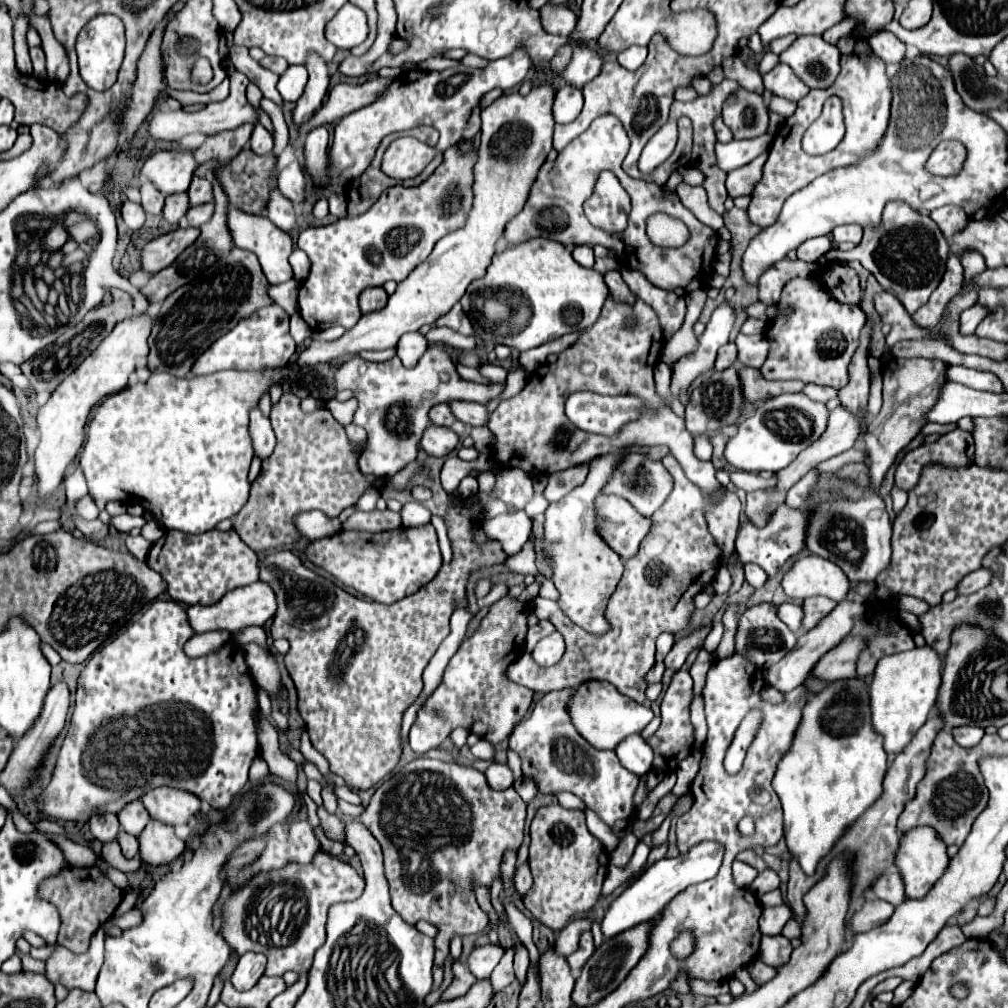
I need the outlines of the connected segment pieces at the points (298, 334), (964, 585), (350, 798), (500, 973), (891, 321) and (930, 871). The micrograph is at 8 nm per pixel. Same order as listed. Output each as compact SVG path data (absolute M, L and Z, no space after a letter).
M294 313L292 317L290 317L290 331L292 331L292 337L294 337L294 341L300 345L300 343L304 343L304 339L312 333L312 329L302 321L302 315L300 313Z
M980 567L978 571L968 573L968 577L964 577L964 579L960 581L960 585L958 585L958 593L960 593L960 595L976 593L978 589L986 587L988 583L992 583L992 579L994 579L994 573L992 573L990 569L986 569L986 567Z
M334 786L334 793L337 796L338 799L342 799L348 803L359 805L361 804L360 797L358 796L357 792L354 790L351 790L347 786L339 787Z
M506 949L500 965L494 969L494 973L490 975L490 983L492 983L492 989L494 993L496 991L502 991L508 983L512 983L516 979L514 975L514 969L512 969L512 955L514 955L514 949Z
M882 291L882 293L876 293L872 297L872 303L874 303L874 309L878 311L882 323L888 323L892 327L890 333L886 335L888 347L892 347L892 345L896 345L898 341L904 341L904 339L920 339L928 333L926 329L918 329L914 325L912 317L904 309L904 305L896 299L896 295Z
M930 827L922 829L912 829L910 833L904 833L900 839L900 849L898 849L898 869L906 881L906 895L910 899L924 899L928 891L940 881L940 877L948 869L948 855L946 855L946 845L938 841L938 835Z

